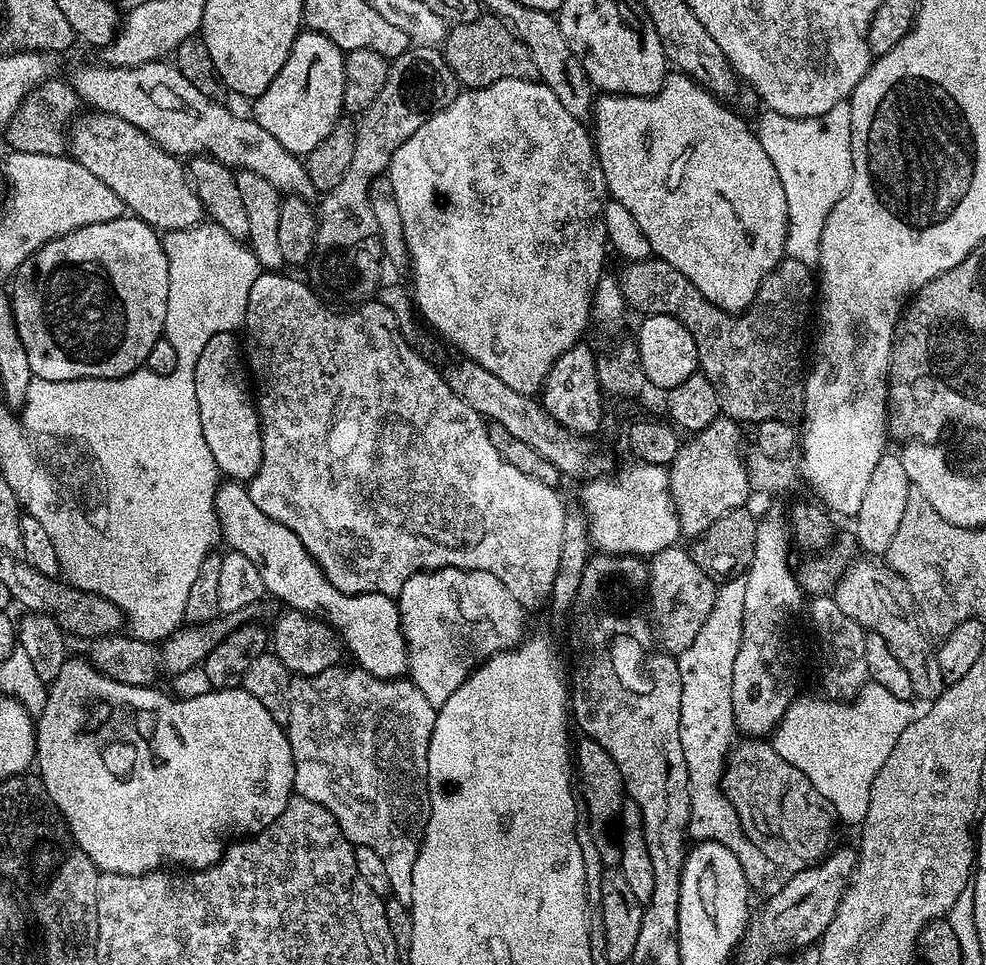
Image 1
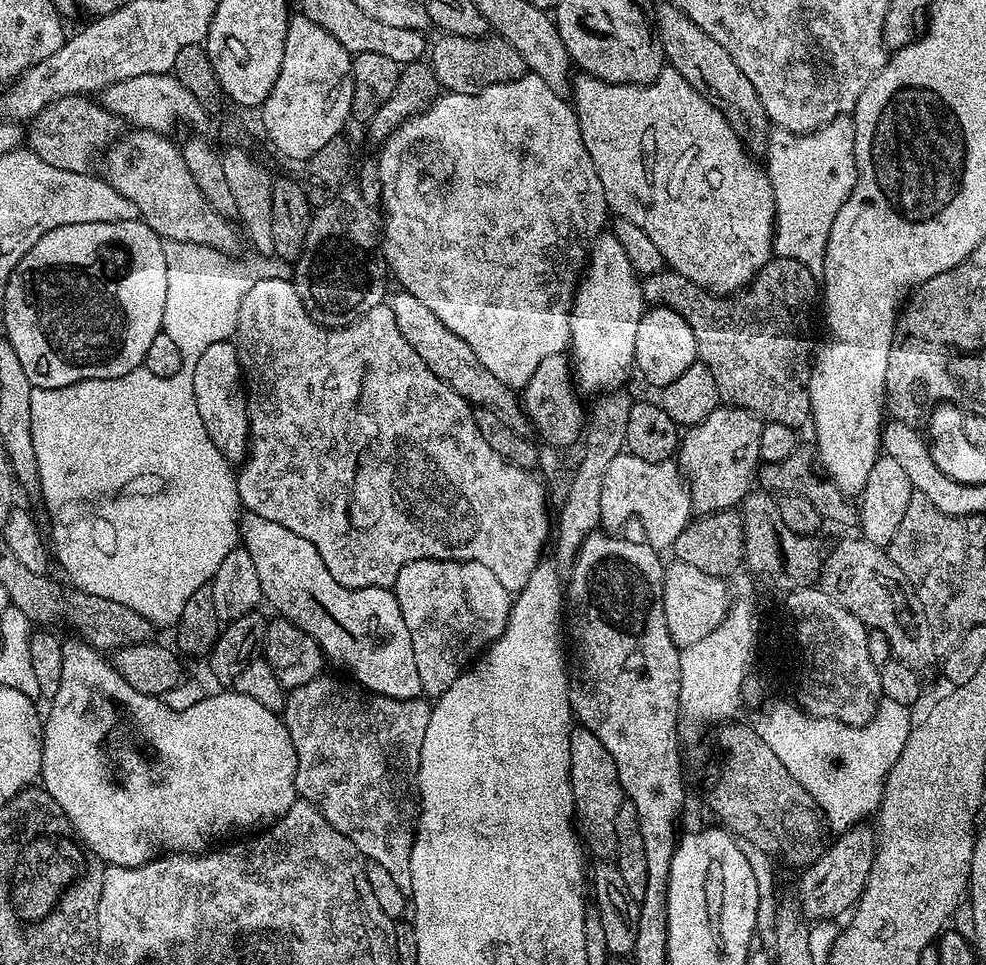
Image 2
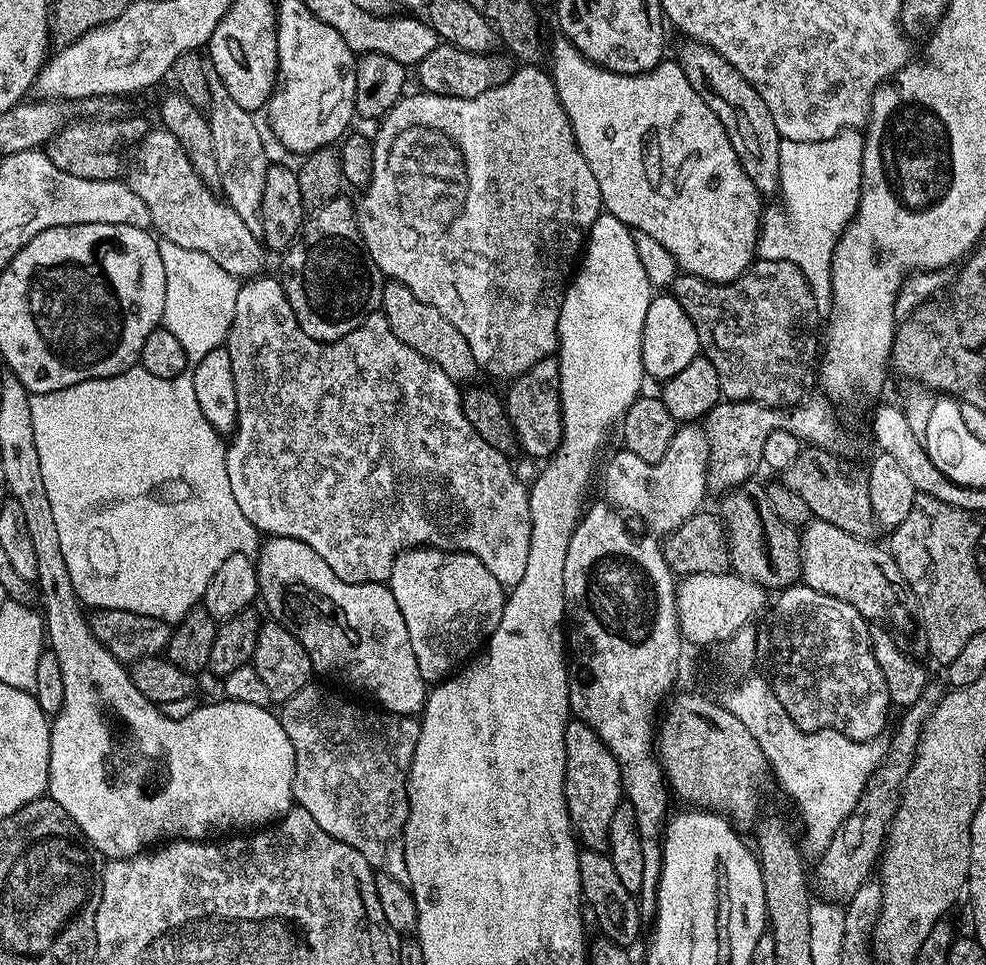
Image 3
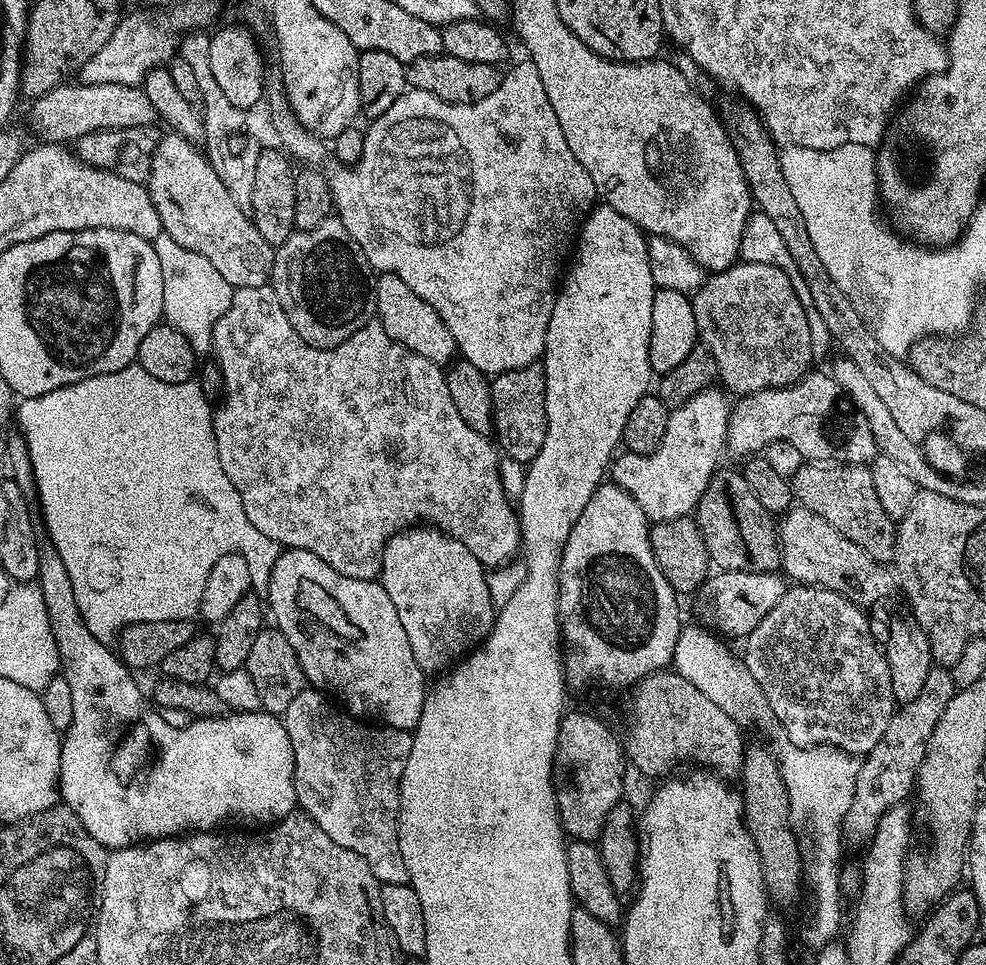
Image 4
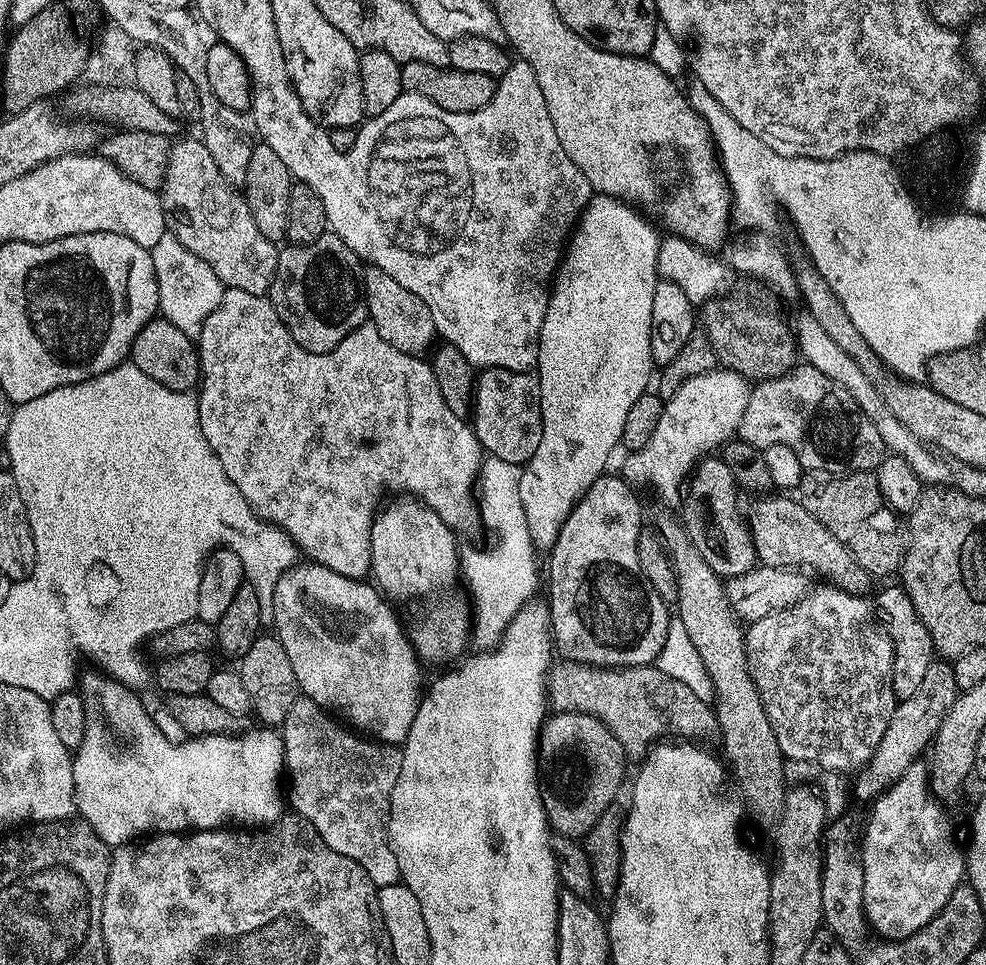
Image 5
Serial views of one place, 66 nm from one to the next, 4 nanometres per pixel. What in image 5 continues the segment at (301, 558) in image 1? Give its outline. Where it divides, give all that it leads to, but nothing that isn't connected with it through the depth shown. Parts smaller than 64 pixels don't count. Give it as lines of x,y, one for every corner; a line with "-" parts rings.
298,562
289,572
282,574
282,578
274,586
274,600
272,602
272,616
276,619
274,632
282,642
287,656
290,657
290,666
294,666
294,678
298,678
298,686
307,699
313,700
318,706
322,706
337,717
343,718
349,725
359,729
361,733
367,734
369,737
385,744
400,746
403,745
404,739
410,734
410,726
414,726
414,714
418,714
418,706
422,695
422,684
420,688
420,667
422,667
422,664
416,655
416,649
409,633
406,628
404,632
399,618
392,613
391,606
393,607
393,605
385,599
379,587
373,586
371,583
368,583
369,585
364,583
368,582
363,579
355,580
349,576
338,574
324,564

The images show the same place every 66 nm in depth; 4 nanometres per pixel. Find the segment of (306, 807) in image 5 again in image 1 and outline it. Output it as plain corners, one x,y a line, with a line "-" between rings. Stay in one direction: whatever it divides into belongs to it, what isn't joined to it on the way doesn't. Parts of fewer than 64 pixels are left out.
337,666
322,670
322,674
314,674
303,678
296,678
288,686
288,705
290,718
286,725
288,741
292,747
294,758
294,792
302,798
310,798
310,802
318,802
318,806
326,806
330,814
338,822
344,837
353,846
370,846
378,858
382,858
386,865
386,875
390,878
391,895
398,902
411,905
414,894
414,862
420,853
420,843
424,840
424,831
430,818
432,803
428,797
428,751
430,750
430,736
434,734
436,708
422,695
422,690
414,686
411,679
397,678
394,680
380,680
374,674
355,666

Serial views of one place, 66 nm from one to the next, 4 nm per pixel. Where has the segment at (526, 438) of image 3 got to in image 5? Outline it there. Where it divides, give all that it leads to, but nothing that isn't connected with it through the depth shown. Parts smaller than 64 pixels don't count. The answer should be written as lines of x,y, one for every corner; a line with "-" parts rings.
483,369
476,377
476,395
472,397
470,423
480,447
488,456
497,456
502,458
502,462
511,464
527,464
530,458
534,458
538,442
542,442
544,429
539,379
528,370

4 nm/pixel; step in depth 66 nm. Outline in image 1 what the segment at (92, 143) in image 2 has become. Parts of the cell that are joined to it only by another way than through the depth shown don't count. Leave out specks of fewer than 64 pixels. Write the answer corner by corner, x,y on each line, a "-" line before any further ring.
45,79
24,97
15,118
8,124
6,135
8,135
9,145
7,147
17,152
29,152
30,154
65,155
66,133
81,108
80,95
74,91
67,79

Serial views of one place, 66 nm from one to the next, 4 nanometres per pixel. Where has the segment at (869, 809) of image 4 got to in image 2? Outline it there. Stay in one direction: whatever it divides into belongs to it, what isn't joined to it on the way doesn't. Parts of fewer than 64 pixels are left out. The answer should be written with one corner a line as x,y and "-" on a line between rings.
867,823
853,824
845,832
829,843
813,864
807,865
796,884
798,907
809,921
819,922
832,920
836,916
843,917
860,899
866,886
866,878
870,878
870,870
876,853
876,833

